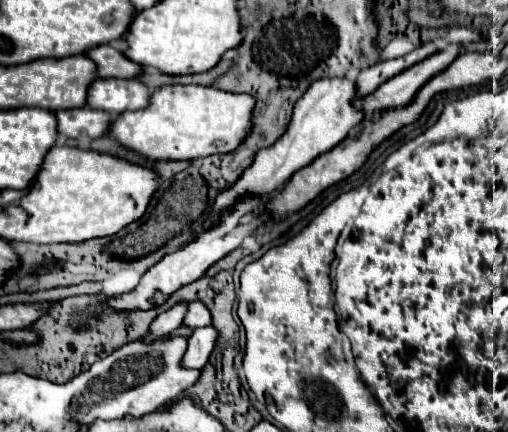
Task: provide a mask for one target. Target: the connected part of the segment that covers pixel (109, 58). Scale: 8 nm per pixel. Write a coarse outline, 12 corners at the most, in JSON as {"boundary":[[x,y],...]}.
{"boundary":[[97,46],[87,54],[99,78],[137,78],[143,66],[121,50]]}

